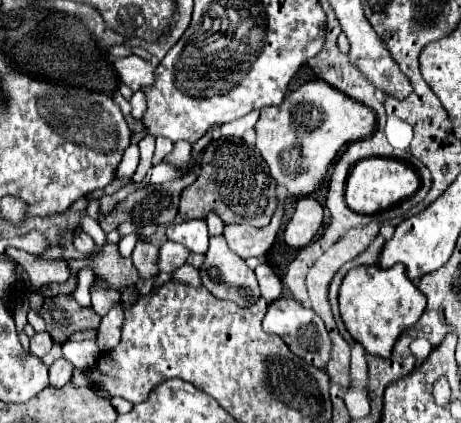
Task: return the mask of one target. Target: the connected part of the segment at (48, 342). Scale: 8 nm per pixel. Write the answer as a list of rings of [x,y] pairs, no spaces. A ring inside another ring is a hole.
[[[48,332],[34,334],[34,336],[30,338],[30,354],[34,354],[34,356],[42,358],[44,354],[48,354],[48,352],[50,352],[52,344],[54,344],[54,340],[50,338],[50,334],[48,334]]]

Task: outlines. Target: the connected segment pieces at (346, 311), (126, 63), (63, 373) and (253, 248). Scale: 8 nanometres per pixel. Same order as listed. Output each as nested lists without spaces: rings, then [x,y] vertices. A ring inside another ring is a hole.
[[[396,264],[388,270],[380,270],[376,266],[360,266],[350,270],[342,280],[338,302],[344,326],[350,336],[362,344],[368,354],[380,358],[390,358],[400,334],[412,328],[426,308],[426,296],[412,280],[406,278],[402,264]]]
[[[128,56],[128,58],[120,58],[114,62],[114,68],[120,76],[120,80],[130,88],[130,90],[140,90],[142,86],[152,84],[154,76],[154,68],[150,62],[138,58],[138,56]]]
[[[58,358],[50,366],[50,384],[52,386],[64,386],[72,378],[72,372],[74,372],[72,362],[68,362],[66,358]]]
[[[278,186],[278,208],[276,214],[272,217],[272,222],[264,228],[254,228],[248,224],[228,224],[224,228],[224,236],[228,240],[228,246],[232,252],[236,252],[240,258],[264,258],[266,252],[272,248],[276,234],[280,230],[282,218],[285,213],[284,200],[286,200],[288,192],[284,186]]]

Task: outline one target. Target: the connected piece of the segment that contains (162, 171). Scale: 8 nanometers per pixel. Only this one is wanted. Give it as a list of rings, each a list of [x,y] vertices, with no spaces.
[[[164,162],[152,166],[150,172],[152,172],[150,174],[150,182],[152,184],[160,184],[160,182],[166,182],[166,180],[176,180],[176,178],[184,176],[184,172],[178,172],[176,168],[172,168],[170,164],[164,164]]]

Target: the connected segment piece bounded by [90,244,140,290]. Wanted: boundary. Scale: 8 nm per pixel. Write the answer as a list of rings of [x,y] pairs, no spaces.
[[[104,244],[100,256],[96,256],[90,264],[94,266],[96,276],[108,280],[108,284],[116,290],[128,288],[140,280],[140,272],[132,264],[132,258],[122,258],[114,244]]]

